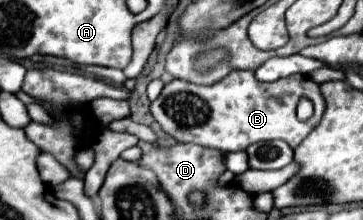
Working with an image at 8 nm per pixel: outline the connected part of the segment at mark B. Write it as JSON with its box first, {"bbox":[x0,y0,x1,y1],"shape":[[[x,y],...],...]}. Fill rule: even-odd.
{"bbox":[151,71,325,151],"shape":[[[231,71],[223,81],[211,87],[173,79],[151,103],[155,121],[179,143],[195,143],[219,151],[243,151],[251,143],[273,139],[281,139],[291,149],[295,149],[315,129],[317,121],[323,115],[323,109],[325,101],[319,93],[319,85],[307,75],[297,73],[273,83],[263,83],[255,77],[253,71]],[[301,97],[307,97],[315,105],[313,117],[305,123],[295,115],[295,107]]]}

